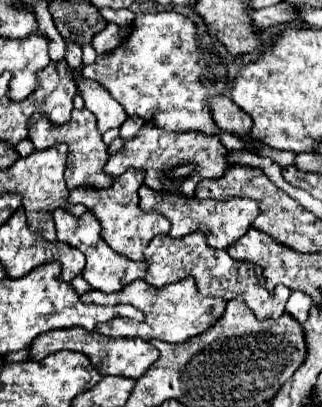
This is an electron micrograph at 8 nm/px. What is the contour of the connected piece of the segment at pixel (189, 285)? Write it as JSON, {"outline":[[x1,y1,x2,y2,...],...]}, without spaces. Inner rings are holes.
{"outline":[[183,278,183,280,179,280,175,284,167,284,163,288,153,288,145,280,135,280,133,284,127,284,123,290,111,292,111,294,91,290,91,292,83,294,81,300,95,302,95,304,131,304,145,314,143,322,129,320,129,318,113,318,111,322,99,324,95,328,95,332,115,336,115,338,117,336,129,336,129,338,139,336,143,340,157,338,163,342,185,342,193,336,205,332,207,328,211,328,217,322,217,318,221,318,225,314,225,308,227,308,227,300,201,296,201,292,197,292,197,284,193,278]]}

